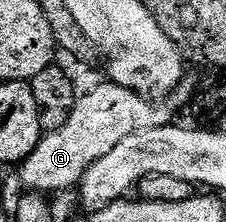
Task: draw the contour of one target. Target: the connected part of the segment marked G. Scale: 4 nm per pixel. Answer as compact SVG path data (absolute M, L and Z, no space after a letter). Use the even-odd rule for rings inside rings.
M191 76L182 77L180 83L165 100L150 100L139 96L137 93L121 88L118 84L104 82L98 88L93 88L89 96L82 95L79 103L71 110L71 118L59 130L46 132L42 135L39 146L19 166L21 180L26 184L26 189L36 190L41 194L49 192L65 192L69 187L80 185L81 176L103 154L111 154L115 146L123 138L138 133L139 130L157 129L168 127L175 111L187 105L197 94L196 79ZM105 100L113 100L105 109Z

